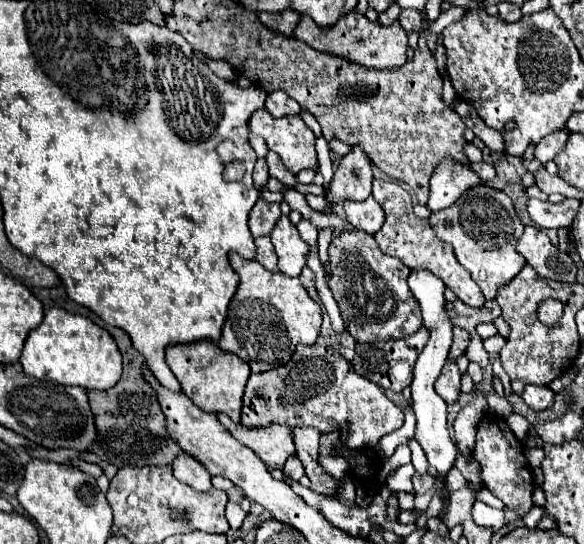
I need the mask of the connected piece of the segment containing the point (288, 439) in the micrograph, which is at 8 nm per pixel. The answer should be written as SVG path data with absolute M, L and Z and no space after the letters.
M219 414L219 422L237 438L243 446L251 448L267 466L281 468L289 456L295 456L293 434L285 426L269 426L263 430L247 430L241 424L235 424L227 414Z

